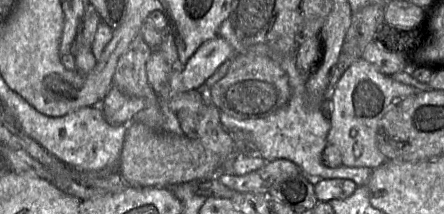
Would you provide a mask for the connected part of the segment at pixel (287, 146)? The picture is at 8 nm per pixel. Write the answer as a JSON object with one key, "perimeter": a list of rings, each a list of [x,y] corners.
{"perimeter":[[[292,83],[291,96],[287,104],[277,112],[258,119],[237,119],[225,112],[219,111],[222,126],[227,131],[242,131],[253,139],[256,145],[256,154],[266,162],[276,159],[286,159],[296,164],[301,174],[309,180],[348,179],[357,186],[366,186],[372,173],[372,169],[366,167],[328,168],[322,164],[322,152],[326,148],[327,135],[330,130],[330,120],[325,118],[320,105],[314,105],[313,99],[298,92],[294,92]]]}

